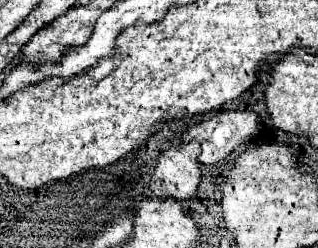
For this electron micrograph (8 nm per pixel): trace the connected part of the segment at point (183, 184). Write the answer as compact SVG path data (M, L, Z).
M199 142L197 144L181 144L177 148L165 150L157 158L157 166L151 174L151 188L153 196L157 198L175 198L185 200L197 190L199 186Z

